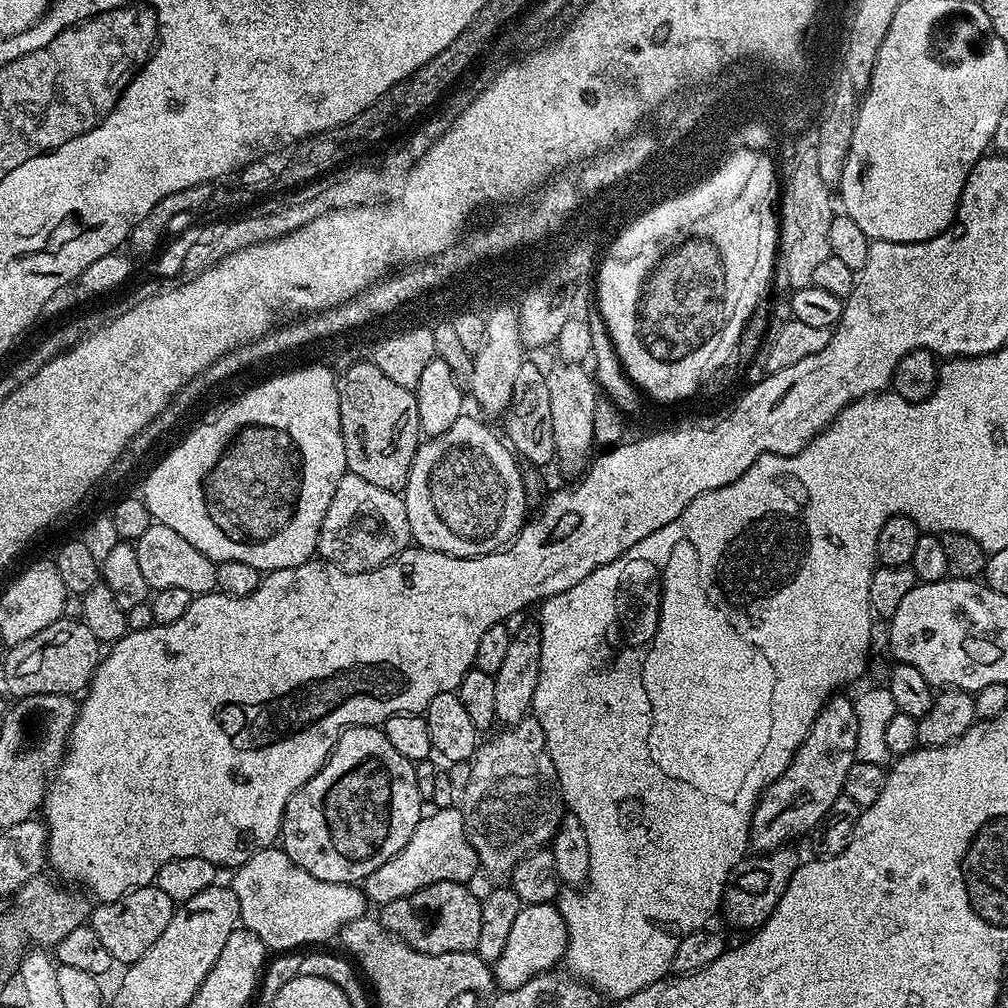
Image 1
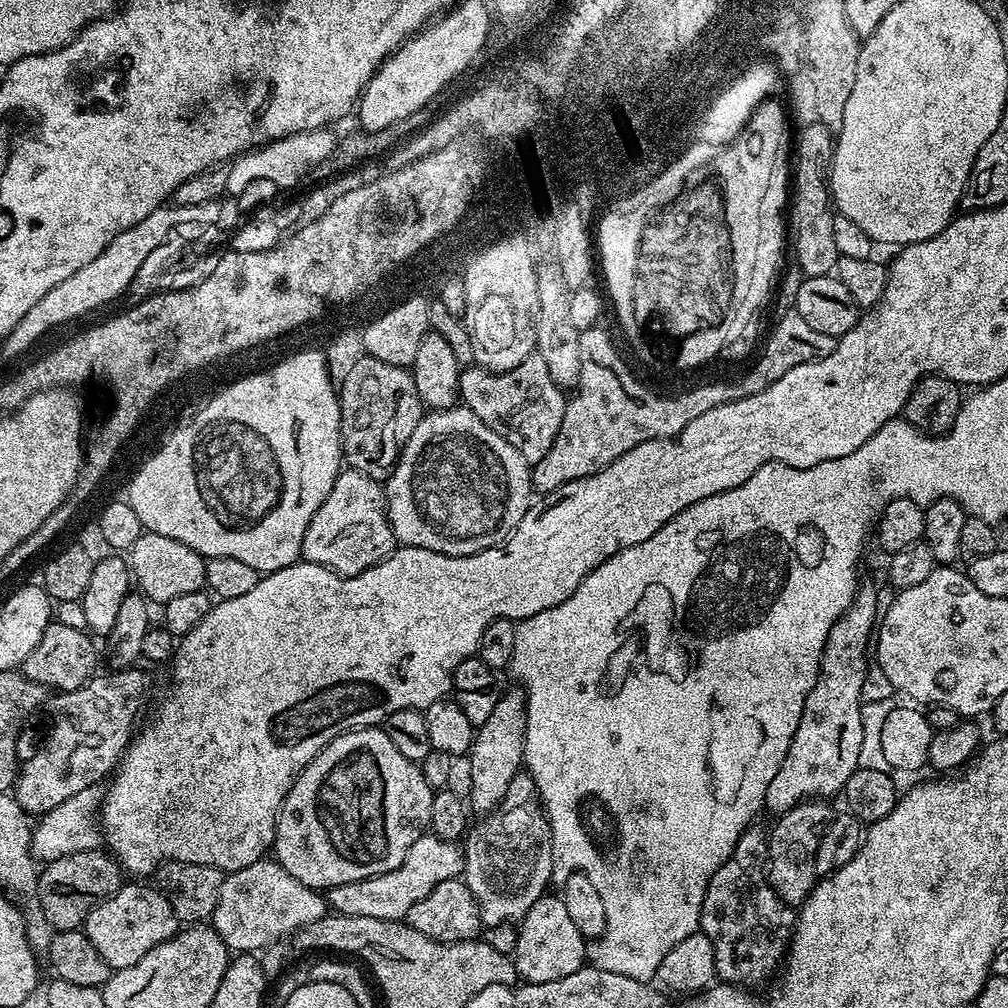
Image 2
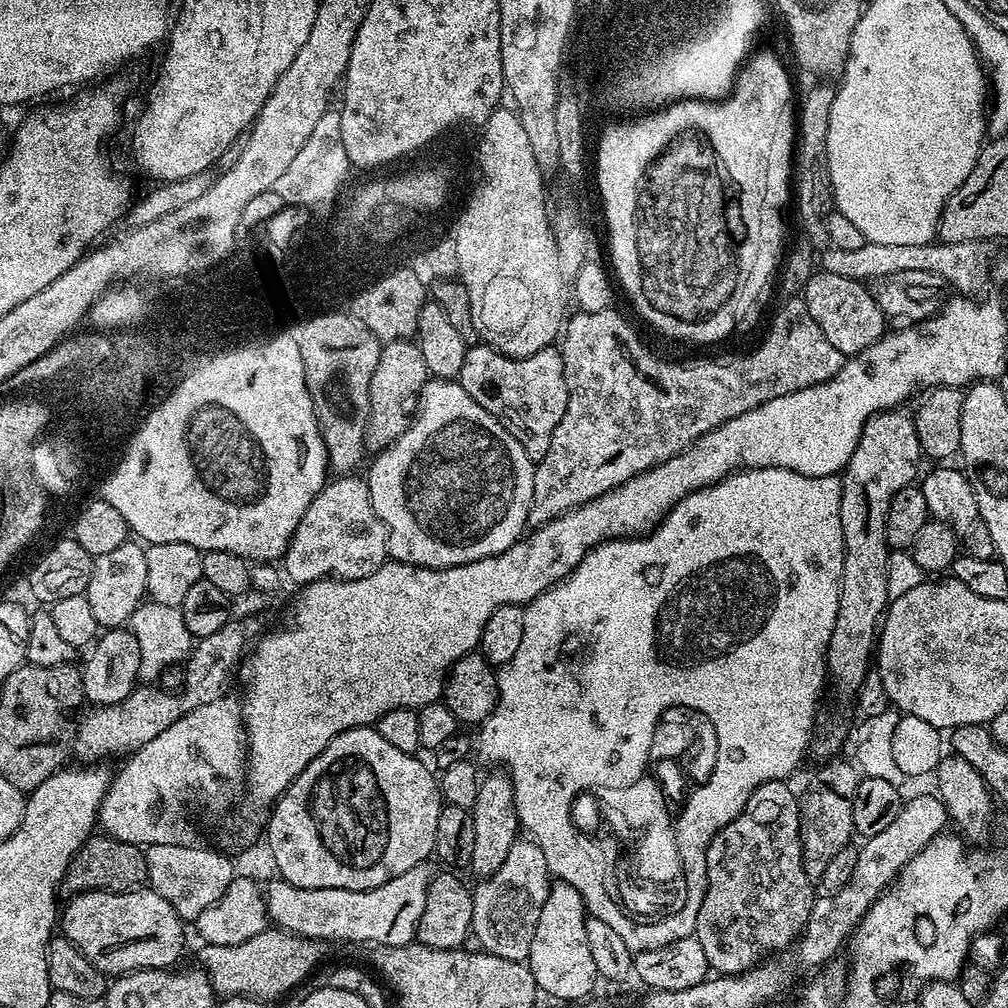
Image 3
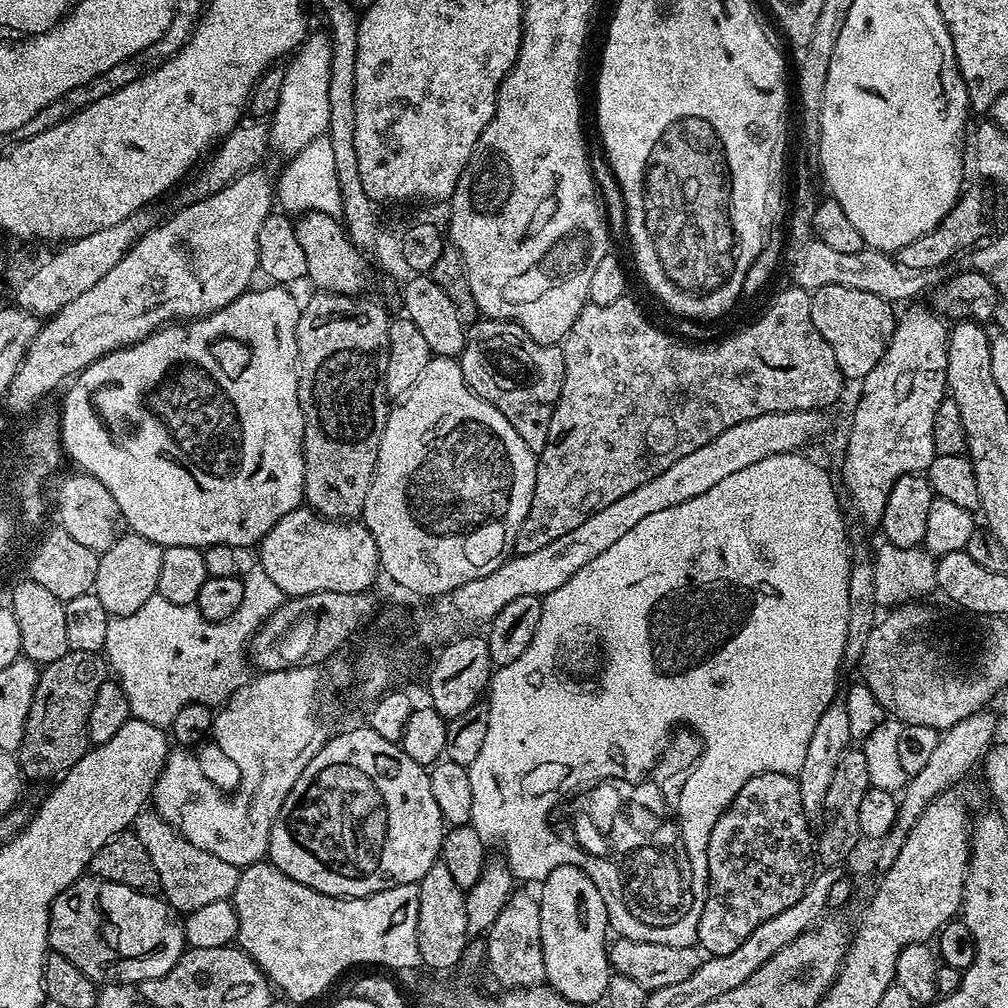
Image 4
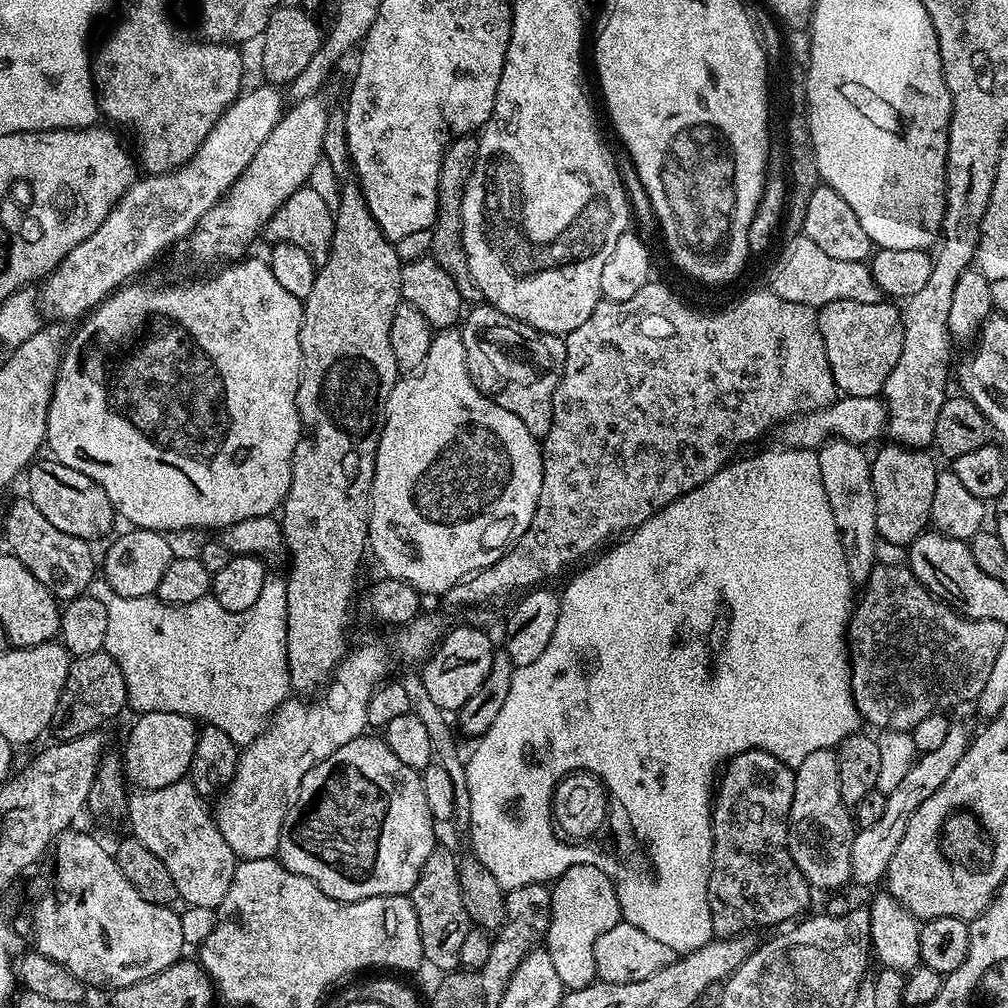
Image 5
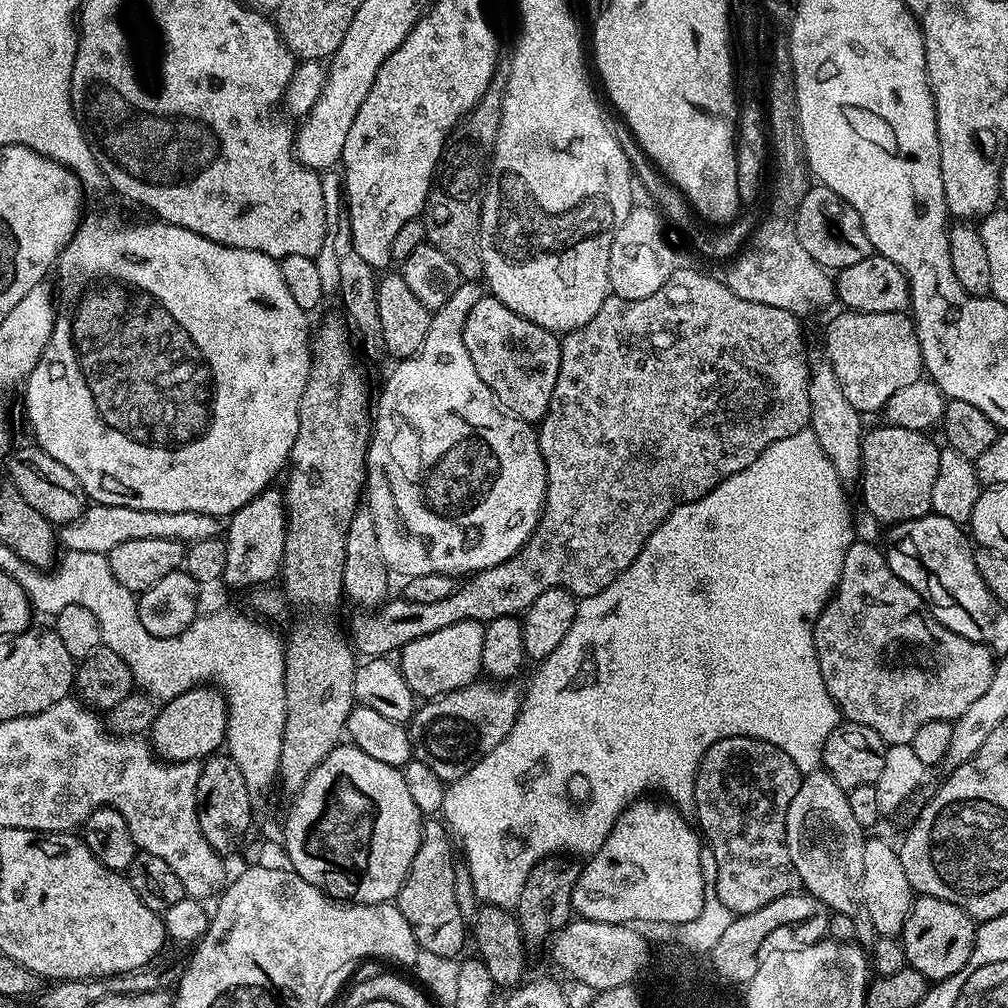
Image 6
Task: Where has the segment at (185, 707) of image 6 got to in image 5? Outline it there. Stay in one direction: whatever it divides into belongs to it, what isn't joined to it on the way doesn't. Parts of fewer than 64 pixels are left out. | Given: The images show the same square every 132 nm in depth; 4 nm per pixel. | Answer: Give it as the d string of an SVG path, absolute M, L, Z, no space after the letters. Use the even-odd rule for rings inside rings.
M145 712L135 717L136 725L128 732L128 741L122 747L125 777L137 789L165 788L185 779L194 756L198 724L189 716Z

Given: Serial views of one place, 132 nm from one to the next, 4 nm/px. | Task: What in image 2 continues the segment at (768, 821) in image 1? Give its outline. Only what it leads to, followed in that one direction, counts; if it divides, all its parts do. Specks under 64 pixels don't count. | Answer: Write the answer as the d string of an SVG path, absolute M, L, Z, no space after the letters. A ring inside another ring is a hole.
M857 583L856 593L850 606L830 626L830 634L826 638L826 646L820 659L820 675L816 677L810 694L806 694L804 709L798 722L798 730L794 730L794 738L790 742L790 750L786 750L786 758L782 758L782 766L778 766L778 774L774 774L770 786L766 786L764 808L773 814L789 812L794 806L813 798L829 798L843 793L846 778L854 774L858 768L858 753L862 750L862 714L860 706L864 692L864 679L868 676L868 660L870 664L870 641L878 624L878 613L882 608L880 596L872 584Z

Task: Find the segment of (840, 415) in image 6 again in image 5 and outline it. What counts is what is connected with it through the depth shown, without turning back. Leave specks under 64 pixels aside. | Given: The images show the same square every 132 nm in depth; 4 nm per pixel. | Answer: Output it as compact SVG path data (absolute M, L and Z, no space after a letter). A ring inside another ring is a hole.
M835 438L828 441L823 448L816 452L818 470L822 470L822 486L826 486L826 498L830 502L830 510L834 510L834 522L840 531L842 550L846 554L846 570L850 570L853 585L863 586L870 578L878 563L876 557L876 503L874 502L874 486L872 485L872 466L870 456L861 445L851 444Z

